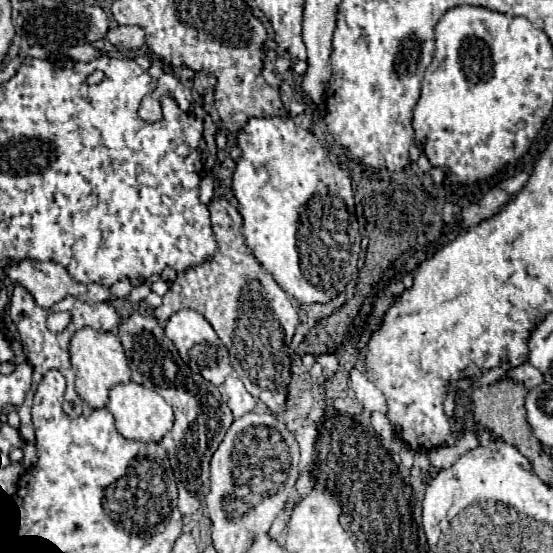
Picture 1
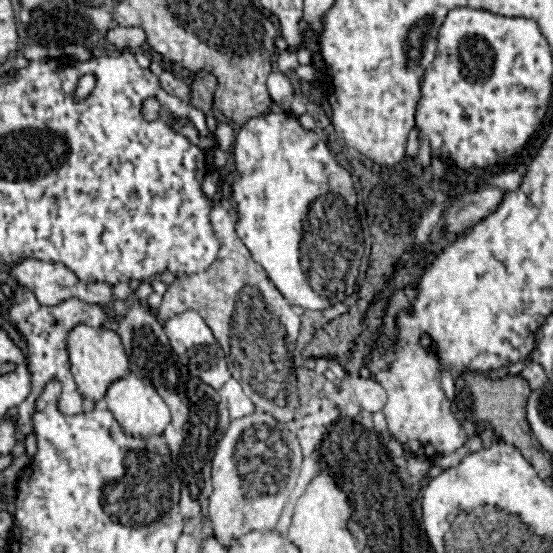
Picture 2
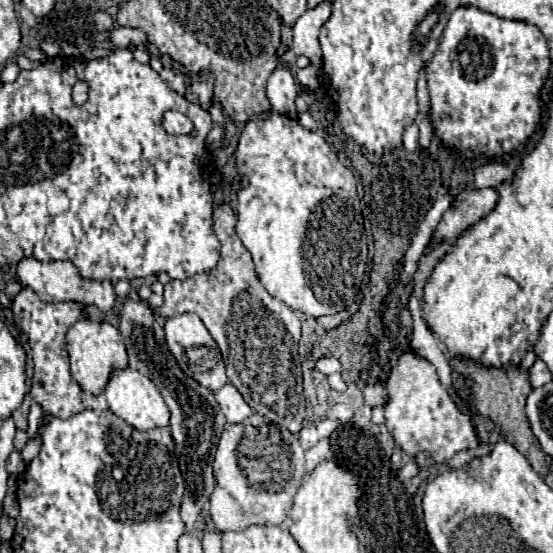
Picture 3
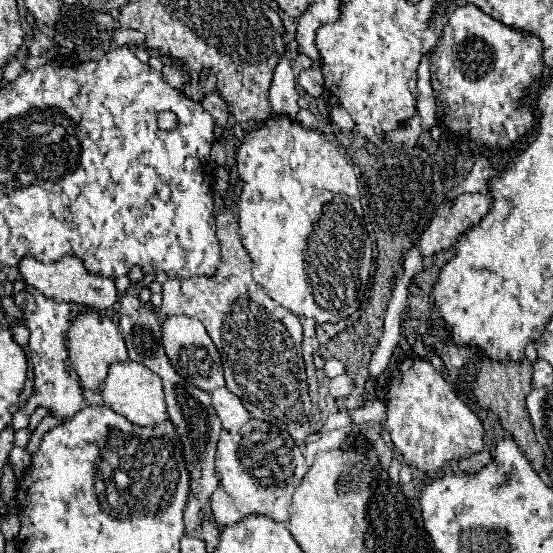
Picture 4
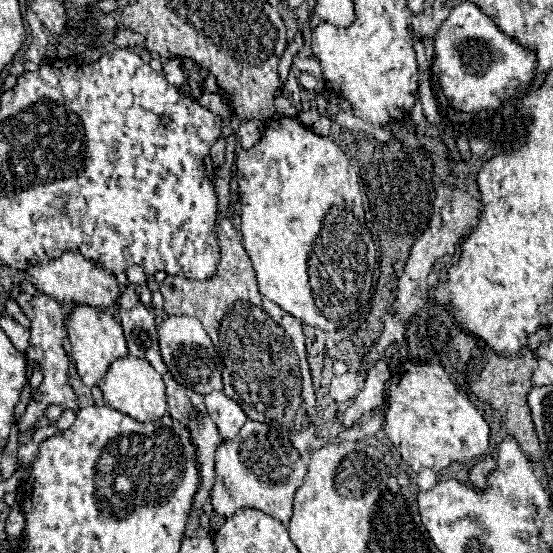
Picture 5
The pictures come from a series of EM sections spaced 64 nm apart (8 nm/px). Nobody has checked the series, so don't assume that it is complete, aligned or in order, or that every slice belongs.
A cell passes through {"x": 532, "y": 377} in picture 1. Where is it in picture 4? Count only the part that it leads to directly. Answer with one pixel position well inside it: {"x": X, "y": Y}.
{"x": 543, "y": 375}

